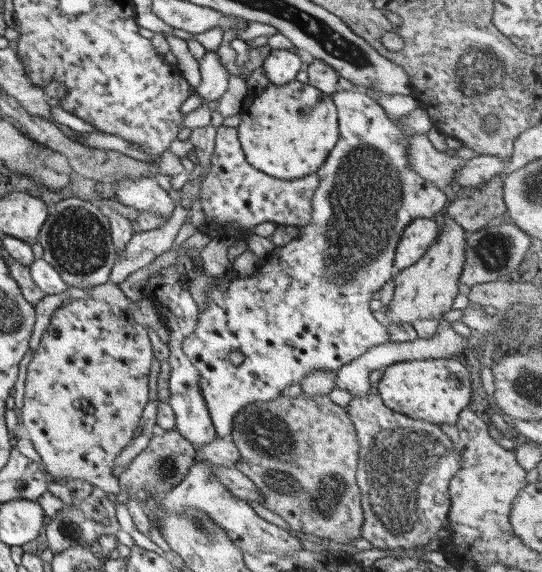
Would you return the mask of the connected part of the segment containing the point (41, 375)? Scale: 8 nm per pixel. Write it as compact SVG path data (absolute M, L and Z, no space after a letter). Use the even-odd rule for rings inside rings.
M74 300L66 304L54 308L51 314L49 324L44 329L38 348L32 355L31 360L26 366L26 374L24 381L24 394L22 399L21 413L19 415L19 424L22 428L22 434L30 440L34 450L40 456L40 462L43 464L48 477L53 480L85 480L91 486L95 486L102 492L111 492L116 494L119 491L117 477L112 475L113 468L116 468L114 461L118 453L124 448L133 438L136 426L140 426L140 414L144 410L144 405L148 401L148 370L150 370L150 360L152 360L152 349L146 328L142 327L128 314L126 311L121 311L118 307L112 304L107 304L104 300Z

